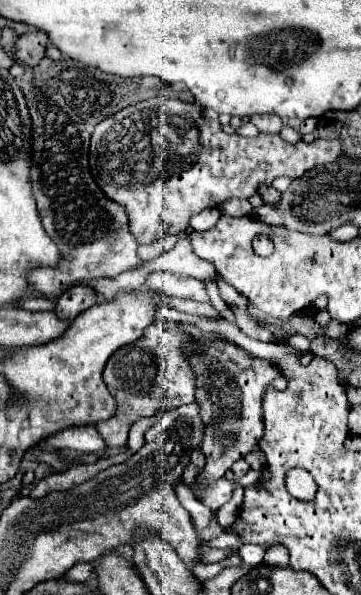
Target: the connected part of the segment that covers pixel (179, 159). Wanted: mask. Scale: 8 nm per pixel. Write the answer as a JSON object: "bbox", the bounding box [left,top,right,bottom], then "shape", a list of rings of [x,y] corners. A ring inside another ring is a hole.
{"bbox":[89,97,343,245],"shape":[[[155,97],[129,105],[95,125],[89,147],[89,169],[99,189],[111,201],[125,207],[129,227],[137,243],[147,245],[159,241],[167,233],[185,231],[193,215],[201,213],[207,207],[219,207],[229,197],[249,199],[257,191],[257,185],[261,183],[269,185],[279,175],[297,179],[305,171],[323,163],[339,161],[341,157],[343,149],[339,139],[315,139],[313,143],[305,141],[287,143],[279,135],[269,133],[259,133],[257,137],[241,137],[237,133],[227,135],[221,129],[215,111],[181,99]]]}

